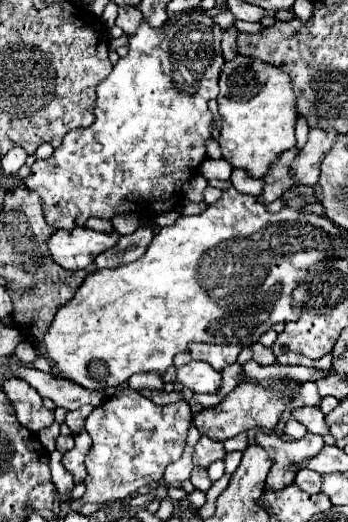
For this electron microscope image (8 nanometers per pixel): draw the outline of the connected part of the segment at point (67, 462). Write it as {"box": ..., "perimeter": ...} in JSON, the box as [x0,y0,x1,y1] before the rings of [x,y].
{"box":[62,429,92,483],"perimeter":[[[84,429],[74,435],[74,441],[76,441],[76,445],[74,445],[74,449],[64,453],[62,465],[74,475],[76,483],[82,483],[86,479],[86,473],[88,473],[84,461],[86,461],[86,455],[88,455],[90,447],[92,447],[92,441],[90,441],[90,435]]]}

